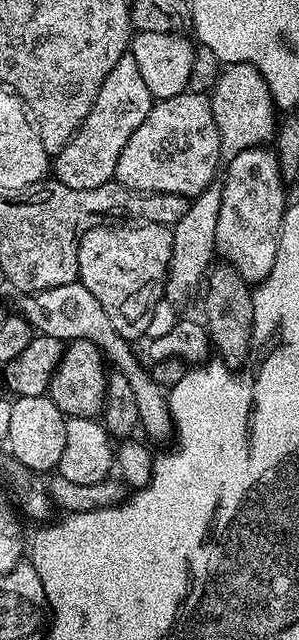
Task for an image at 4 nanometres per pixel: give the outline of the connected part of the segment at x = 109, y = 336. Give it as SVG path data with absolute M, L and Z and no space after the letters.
M69 282L68 284L60 284L60 288L26 292L21 295L21 298L20 314L38 334L56 336L63 340L83 338L98 346L109 365L128 380L129 388L132 389L132 394L136 399L142 432L145 431L152 438L166 438L173 435L173 418L163 387L155 384L150 378L149 369L145 363L143 366L140 362L131 347L133 346L131 341L116 332L111 320L104 313L104 308L100 308L100 300L96 300L96 296L92 296L92 292L88 292L88 288L84 288L82 282Z

